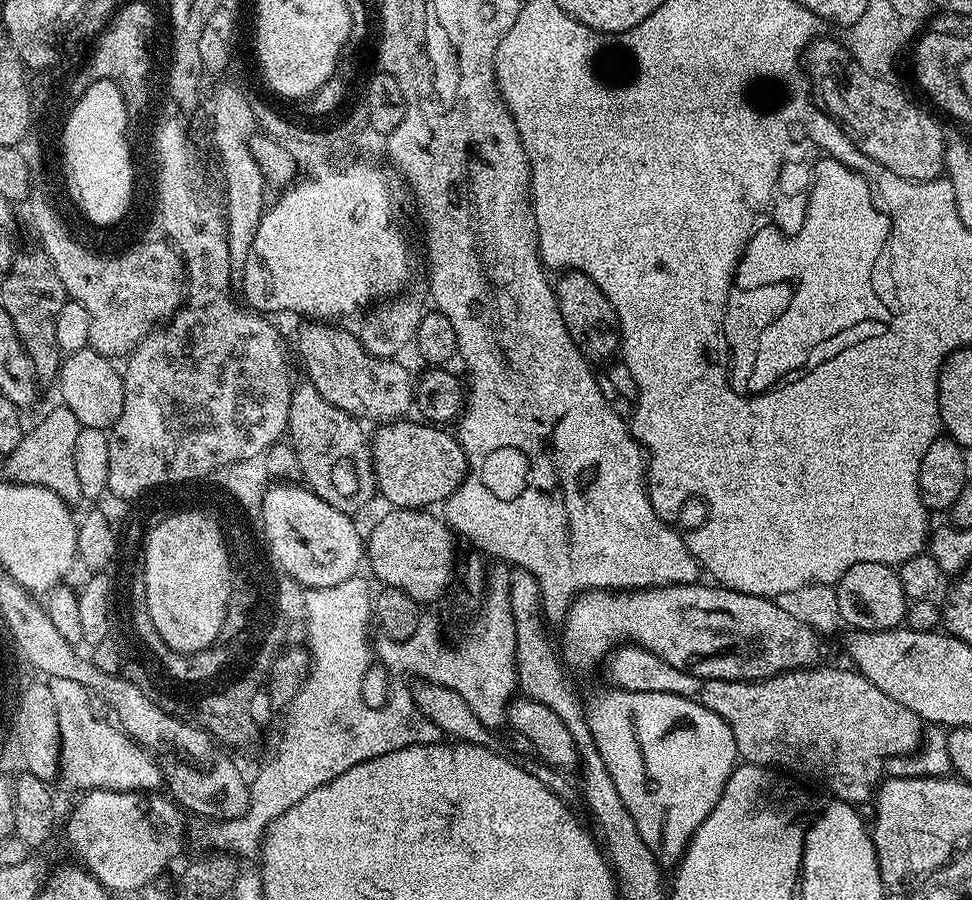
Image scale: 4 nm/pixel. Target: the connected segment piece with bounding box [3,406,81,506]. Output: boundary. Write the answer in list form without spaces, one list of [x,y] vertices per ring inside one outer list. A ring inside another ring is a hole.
[[[57,406],[53,412],[44,416],[44,421],[37,428],[29,427],[24,433],[22,442],[18,442],[18,450],[14,450],[3,461],[8,471],[7,479],[18,484],[33,484],[46,490],[54,490],[68,505],[75,505],[81,499],[78,486],[78,473],[74,471],[74,442],[78,442],[80,433],[78,418],[70,409]]]

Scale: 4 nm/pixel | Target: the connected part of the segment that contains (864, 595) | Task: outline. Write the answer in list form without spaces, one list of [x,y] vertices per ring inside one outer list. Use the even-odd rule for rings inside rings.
[[[858,562],[858,566],[850,566],[846,574],[836,581],[836,591],[840,619],[849,629],[857,632],[877,632],[878,630],[890,630],[901,627],[905,623],[910,607],[908,596],[903,592],[902,582],[897,569],[891,564],[882,562]]]

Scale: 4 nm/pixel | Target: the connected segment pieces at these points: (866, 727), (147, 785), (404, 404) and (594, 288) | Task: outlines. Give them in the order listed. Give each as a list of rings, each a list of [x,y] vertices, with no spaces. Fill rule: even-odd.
[[[820,667],[796,668],[793,672],[781,672],[778,676],[771,676],[769,680],[704,680],[698,699],[732,727],[741,761],[761,766],[779,766],[781,769],[789,768],[800,776],[817,780],[826,791],[832,792],[828,794],[835,799],[861,806],[860,804],[867,800],[869,803],[875,797],[877,788],[870,788],[860,782],[862,770],[858,770],[860,774],[846,776],[846,762],[856,764],[860,758],[864,758],[864,762],[872,766],[876,766],[878,762],[891,762],[915,753],[926,732],[925,729],[920,729],[922,721],[918,714],[914,714],[914,710],[906,710],[902,702],[894,702],[890,694],[882,694],[882,690],[878,690],[878,686],[874,686],[874,682],[867,680],[862,673],[851,667]]]
[[[66,678],[48,680],[47,683],[50,694],[54,694],[54,710],[58,710],[59,783],[68,788],[78,788],[82,794],[93,788],[115,792],[156,792],[159,784],[161,787],[162,768],[153,753],[141,748],[115,723],[99,720],[92,709],[93,701],[88,689],[78,686],[78,682],[66,682]]]
[[[304,322],[300,328],[300,333],[296,336],[296,344],[294,340],[294,348],[300,351],[300,356],[304,359],[304,368],[308,371],[308,376],[306,376],[307,383],[314,386],[314,390],[318,390],[318,394],[322,394],[322,398],[326,398],[326,402],[330,402],[334,406],[338,406],[342,410],[346,410],[350,415],[359,418],[361,421],[369,422],[368,420],[376,420],[375,422],[391,422],[398,420],[409,415],[408,411],[413,411],[414,401],[416,398],[416,385],[414,383],[414,376],[408,373],[408,368],[404,364],[399,364],[401,361],[399,359],[393,358],[391,360],[379,360],[374,354],[370,354],[362,346],[359,335],[355,331],[347,332],[344,328],[336,328],[335,323],[332,322]]]
[[[565,271],[560,281],[555,281],[554,291],[558,310],[562,314],[562,322],[566,322],[566,330],[572,336],[574,346],[589,361],[611,361],[620,350],[620,323],[614,306],[610,306],[610,298],[602,294],[602,290],[581,272]]]

